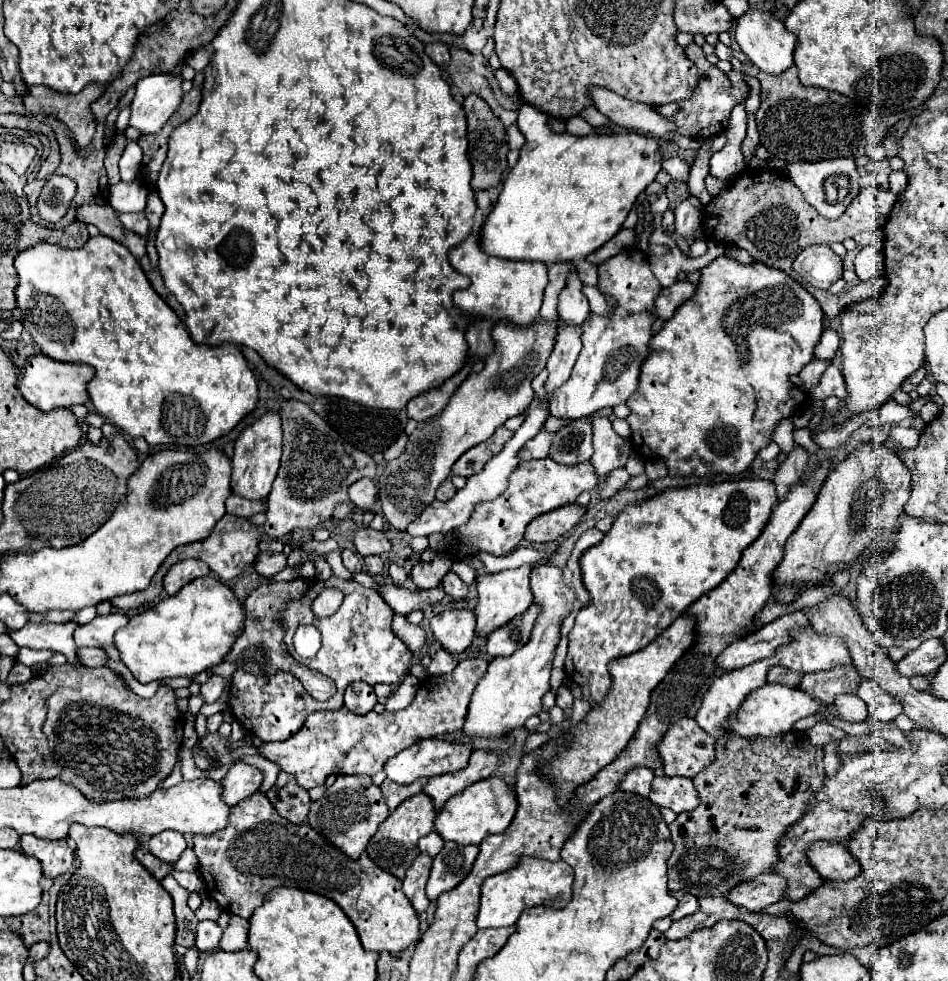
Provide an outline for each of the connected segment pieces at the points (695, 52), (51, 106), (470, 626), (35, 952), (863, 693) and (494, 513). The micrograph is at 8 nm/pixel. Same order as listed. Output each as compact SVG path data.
M689 44L685 48L685 56L699 70L699 84L697 84L695 92L689 98L681 100L681 102L671 102L671 104L665 104L665 106L657 106L655 110L661 116L667 116L667 120L671 120L675 124L675 128L681 136L689 136L689 138L695 138L695 140L707 140L707 138L713 138L713 136L727 130L731 110L737 104L741 104L749 98L749 88L747 86L733 86L731 80L727 78L727 74L723 74L715 64L711 64L705 58L701 46Z
M87 84L79 94L61 94L47 86L27 86L27 100L23 100L29 114L55 116L67 125L74 137L82 138L77 142L79 148L89 148L91 136L95 132L95 116L91 116L91 104L105 92L101 84Z
M445 610L431 618L431 630L441 648L449 654L465 652L473 642L475 614L471 610Z
M37 942L37 944L33 944L31 948L29 948L29 962L35 962L35 960L41 960L41 958L45 958L49 954L49 944L47 942Z
M863 678L856 690L856 695L865 700L869 714L877 720L889 722L903 712L903 706L899 704L899 700L895 700L889 692L885 692L873 679Z
M551 458L531 460L527 464L519 464L507 482L507 488L495 500L479 502L461 528L453 530L451 542L443 548L443 554L451 560L463 560L467 556L481 552L489 552L493 556L505 556L513 552L519 542L523 540L527 524L551 510L557 510L565 504L573 504L575 498L585 492L593 490L599 484L599 476L595 474L593 464L579 464L575 468L563 468L563 464L553 464Z

